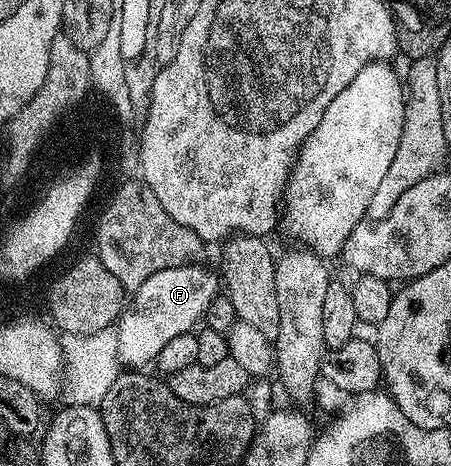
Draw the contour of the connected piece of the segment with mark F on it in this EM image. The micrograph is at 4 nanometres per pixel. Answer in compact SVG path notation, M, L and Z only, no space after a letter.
M203 264L177 266L173 270L157 270L139 288L117 321L117 354L120 365L139 370L150 365L161 354L161 349L177 334L192 331L204 319L209 302L220 295L221 280Z

